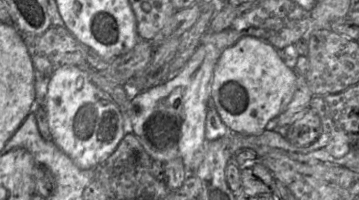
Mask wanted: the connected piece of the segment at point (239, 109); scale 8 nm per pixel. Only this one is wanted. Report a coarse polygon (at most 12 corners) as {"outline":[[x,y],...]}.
{"outline":[[245,36],[221,52],[211,103],[258,135],[291,101],[296,70]]}

